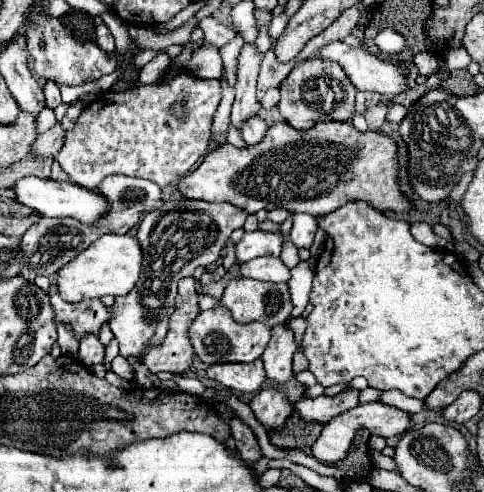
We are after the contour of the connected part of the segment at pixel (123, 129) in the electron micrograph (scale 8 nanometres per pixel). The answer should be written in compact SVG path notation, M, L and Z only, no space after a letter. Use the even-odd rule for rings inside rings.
M180 73L166 85L152 83L122 93L106 91L82 111L76 125L66 133L56 161L70 175L72 183L86 189L96 189L108 175L140 177L160 187L174 185L206 153L220 99L222 89L218 79L196 79L190 73ZM180 93L188 95L186 111L190 115L186 119L176 119L170 113L170 105Z

